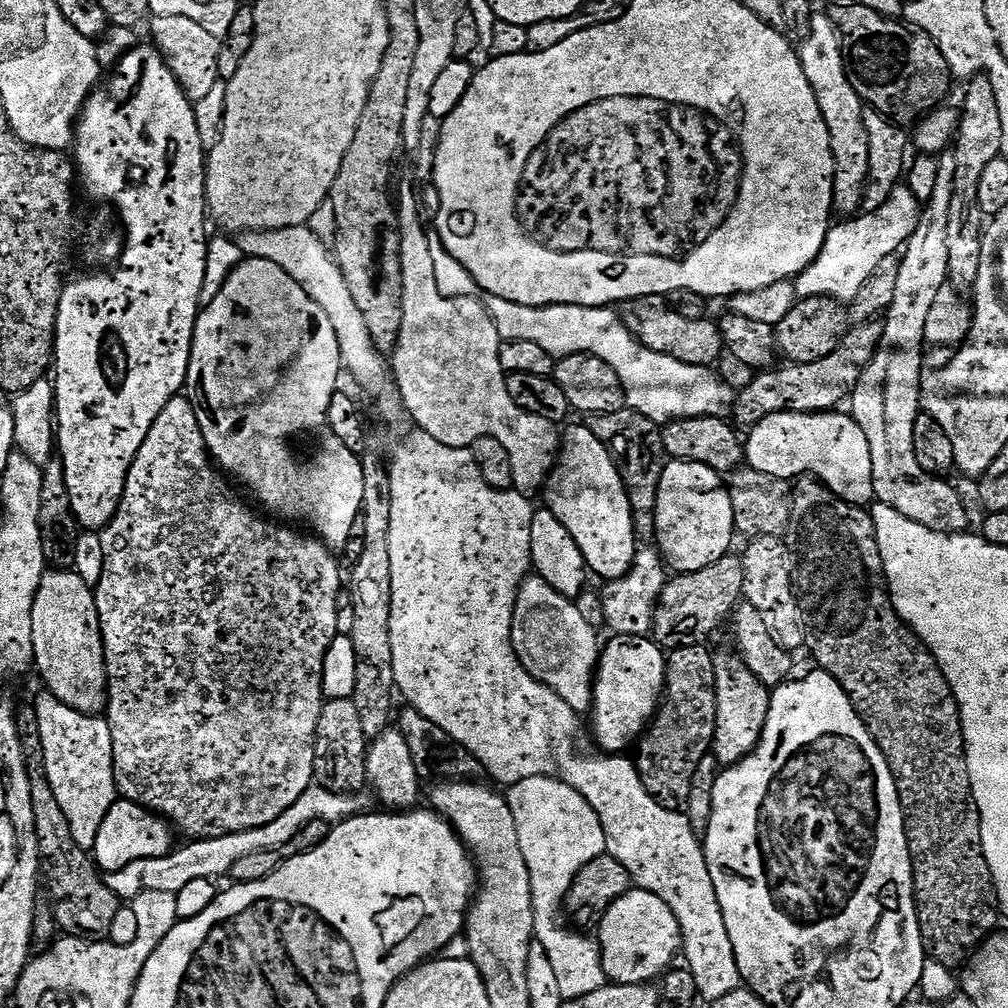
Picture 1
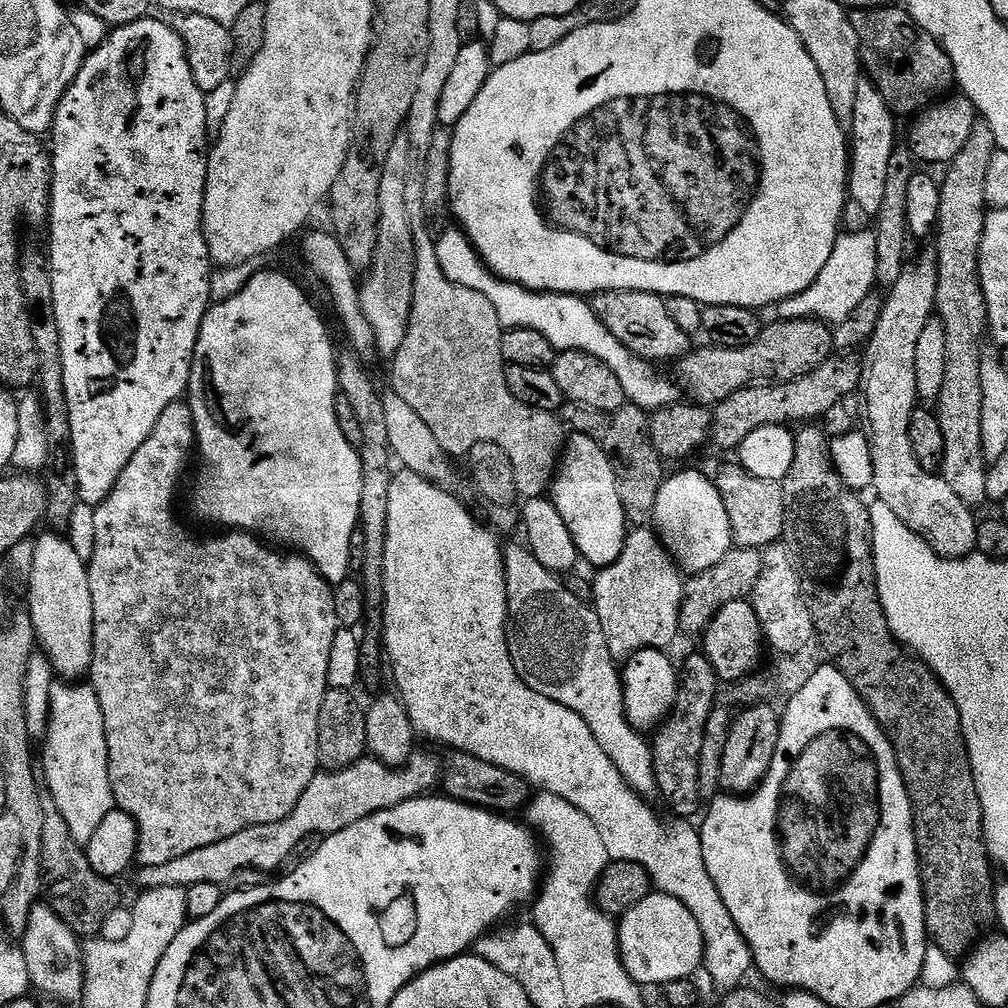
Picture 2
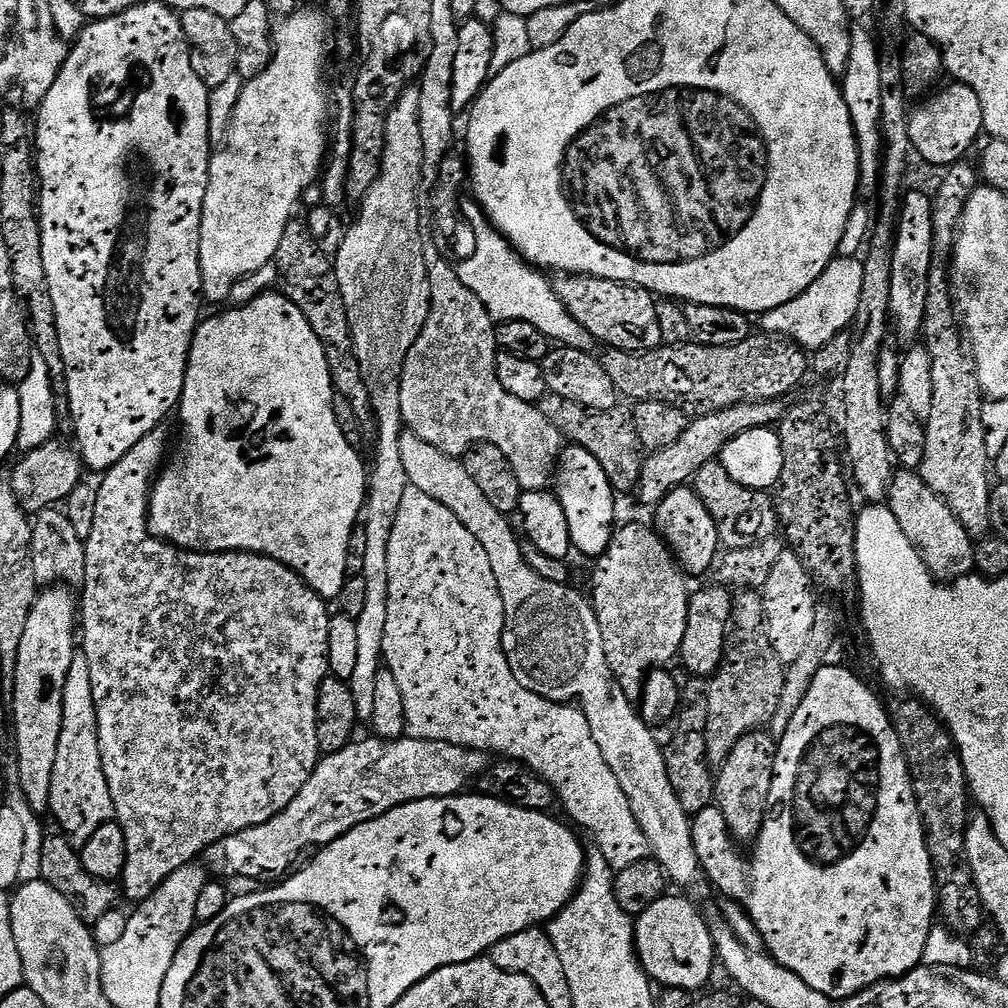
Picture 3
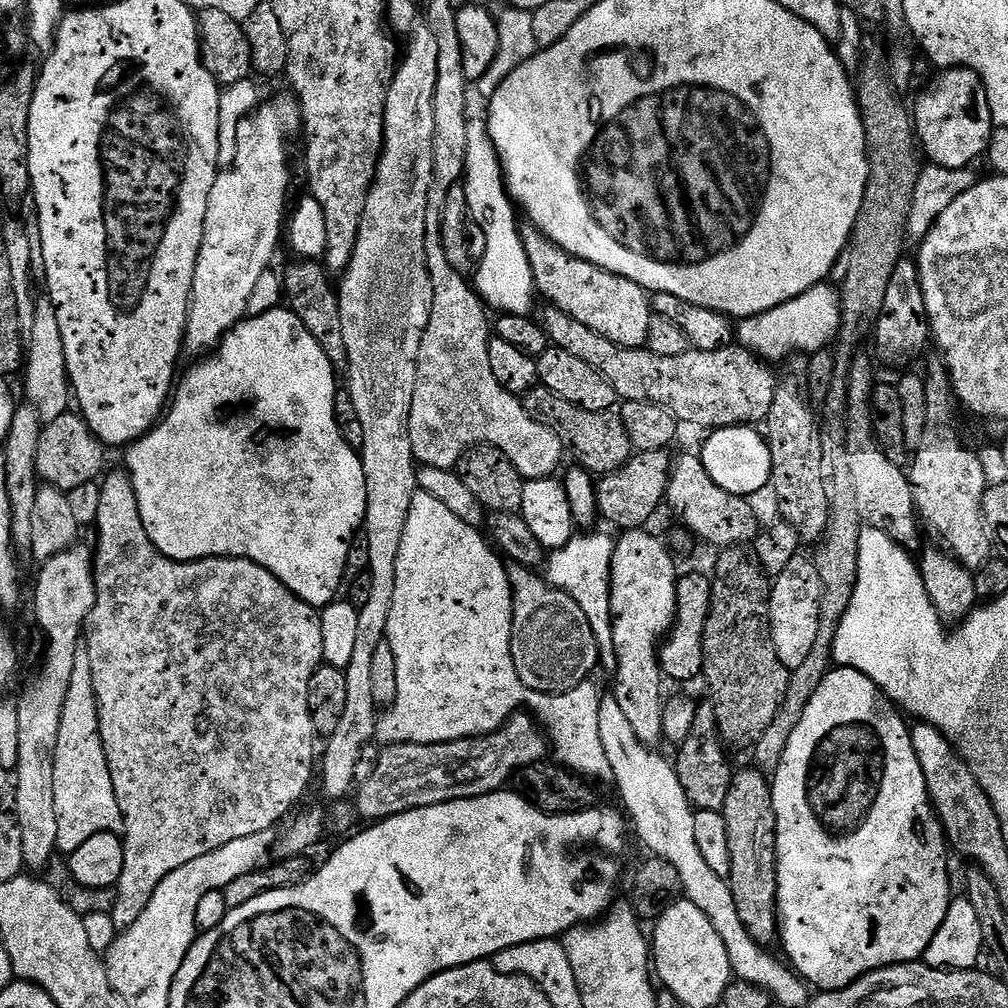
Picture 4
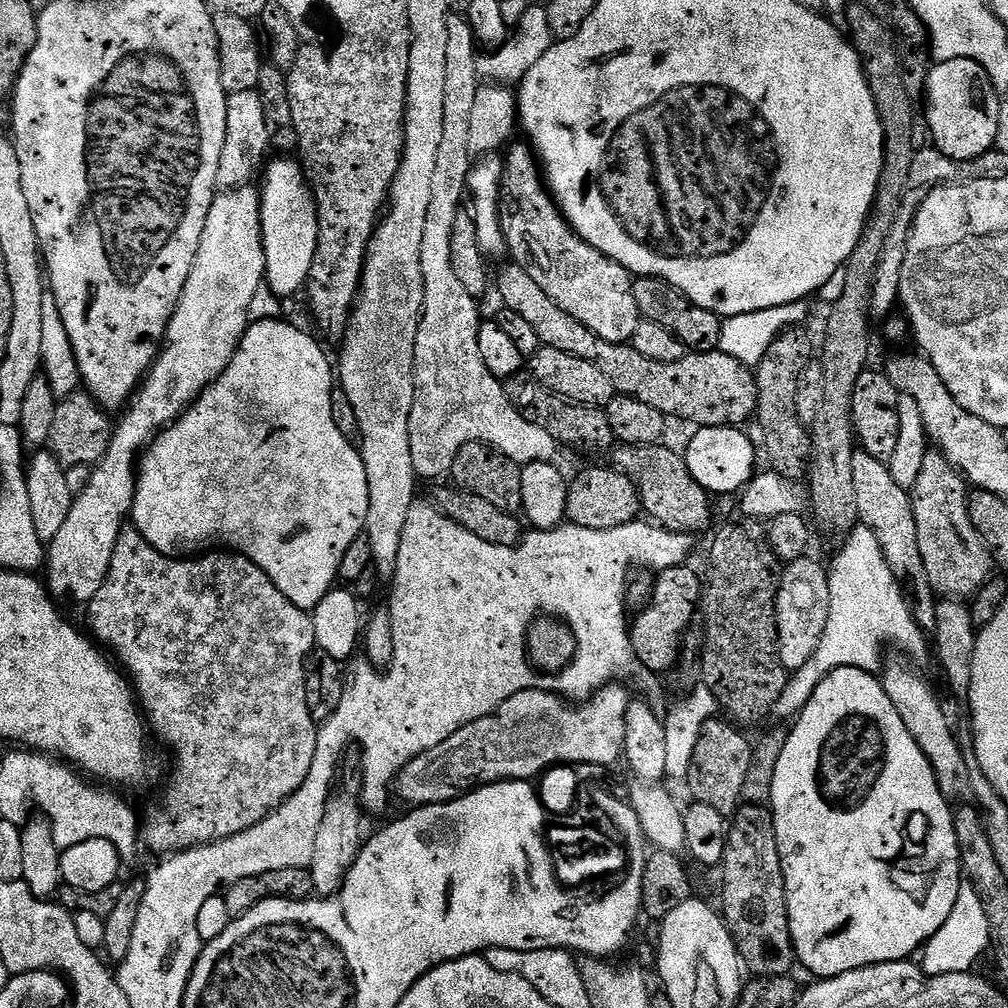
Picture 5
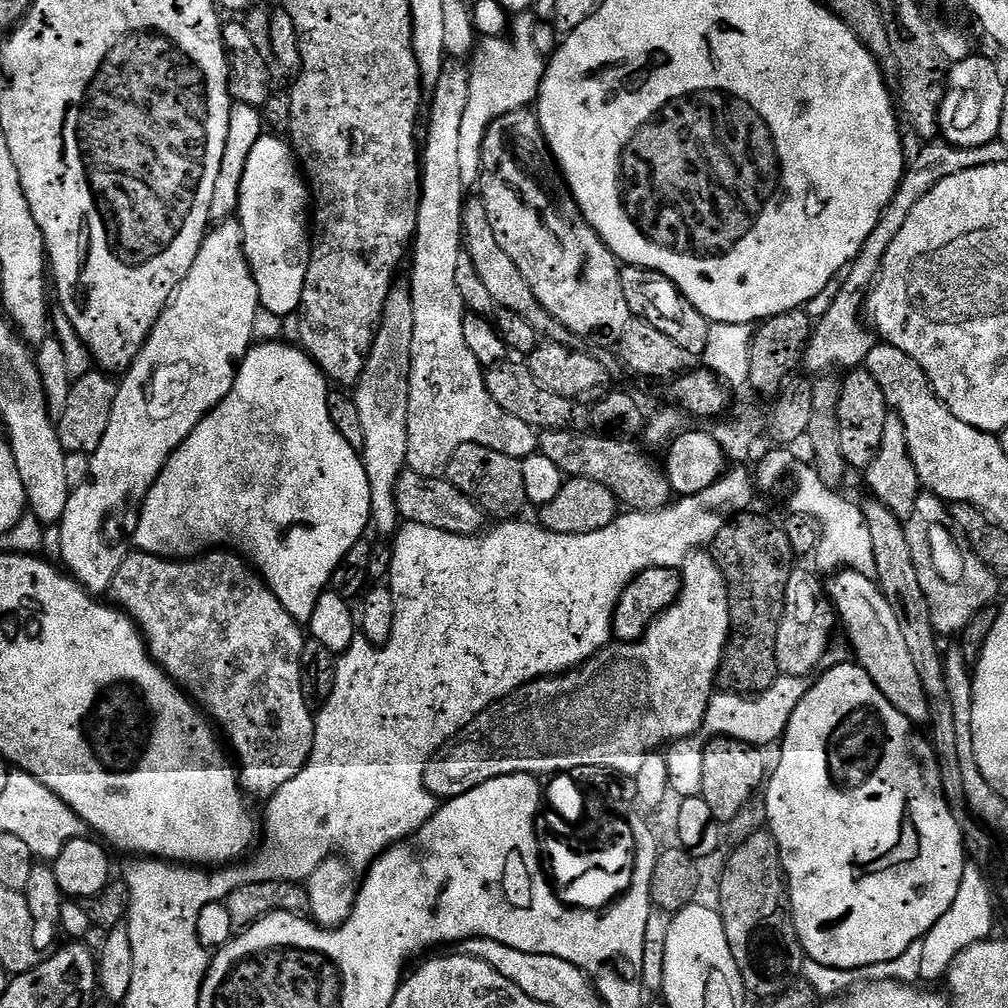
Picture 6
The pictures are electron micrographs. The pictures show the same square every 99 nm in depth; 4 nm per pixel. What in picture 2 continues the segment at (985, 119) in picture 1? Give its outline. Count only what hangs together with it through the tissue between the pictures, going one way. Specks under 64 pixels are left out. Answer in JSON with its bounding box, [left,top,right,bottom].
[934,122,998,506]

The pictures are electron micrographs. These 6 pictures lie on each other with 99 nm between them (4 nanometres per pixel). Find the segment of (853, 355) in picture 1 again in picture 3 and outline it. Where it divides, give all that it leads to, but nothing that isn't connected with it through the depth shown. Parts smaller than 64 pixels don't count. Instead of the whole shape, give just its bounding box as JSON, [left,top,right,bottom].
[638,399,786,506]

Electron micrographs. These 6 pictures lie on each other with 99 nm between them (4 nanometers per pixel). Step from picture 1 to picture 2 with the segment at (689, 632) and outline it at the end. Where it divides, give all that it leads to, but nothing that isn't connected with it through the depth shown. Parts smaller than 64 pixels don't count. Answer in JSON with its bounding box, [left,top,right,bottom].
[680,548,764,634]

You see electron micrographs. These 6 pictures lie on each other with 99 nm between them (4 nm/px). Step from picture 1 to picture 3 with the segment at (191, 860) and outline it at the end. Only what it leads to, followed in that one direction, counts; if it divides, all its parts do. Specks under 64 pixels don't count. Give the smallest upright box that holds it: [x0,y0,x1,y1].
[203,734,490,882]

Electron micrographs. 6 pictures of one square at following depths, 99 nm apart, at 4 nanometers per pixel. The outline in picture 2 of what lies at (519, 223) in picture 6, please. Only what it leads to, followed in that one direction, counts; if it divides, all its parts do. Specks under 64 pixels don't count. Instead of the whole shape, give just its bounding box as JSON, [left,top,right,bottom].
[590,290,689,362]

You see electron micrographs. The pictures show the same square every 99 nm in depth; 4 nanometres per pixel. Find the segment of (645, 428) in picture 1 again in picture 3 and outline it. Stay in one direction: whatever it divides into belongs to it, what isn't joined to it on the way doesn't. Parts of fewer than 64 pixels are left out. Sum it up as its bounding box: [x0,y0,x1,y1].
[538,394,646,494]

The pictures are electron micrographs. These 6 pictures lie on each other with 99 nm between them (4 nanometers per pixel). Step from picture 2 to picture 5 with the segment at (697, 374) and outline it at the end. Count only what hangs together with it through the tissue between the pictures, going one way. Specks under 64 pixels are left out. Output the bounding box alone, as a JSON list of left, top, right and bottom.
[494,262,756,428]

